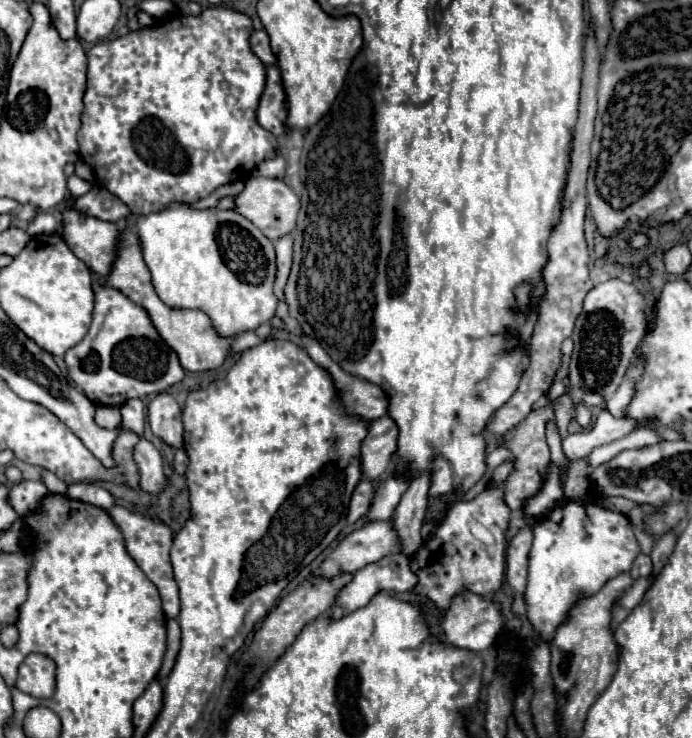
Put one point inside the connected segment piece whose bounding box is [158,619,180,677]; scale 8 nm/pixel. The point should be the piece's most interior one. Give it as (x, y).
(173, 628)

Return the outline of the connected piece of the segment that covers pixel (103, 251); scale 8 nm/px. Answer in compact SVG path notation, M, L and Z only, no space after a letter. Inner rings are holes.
M78 209L62 211L62 239L98 277L106 277L110 271L118 235L116 223L84 215Z

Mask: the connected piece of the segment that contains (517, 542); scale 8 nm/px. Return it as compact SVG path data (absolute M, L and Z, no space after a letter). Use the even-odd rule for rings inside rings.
M520 531L508 545L506 553L506 579L516 593L526 593L528 581L528 554L532 547L533 531Z

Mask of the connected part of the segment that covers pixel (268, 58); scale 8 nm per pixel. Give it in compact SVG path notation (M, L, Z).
M252 31L250 35L250 47L252 47L252 53L266 65L274 65L276 63L276 57L270 49L270 39L268 39L268 33L266 31Z

